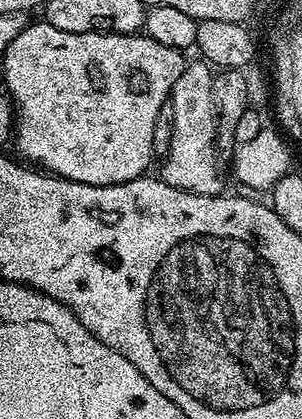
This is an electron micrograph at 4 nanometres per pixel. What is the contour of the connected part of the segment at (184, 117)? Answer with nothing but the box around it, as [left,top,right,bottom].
[160,62,223,196]

